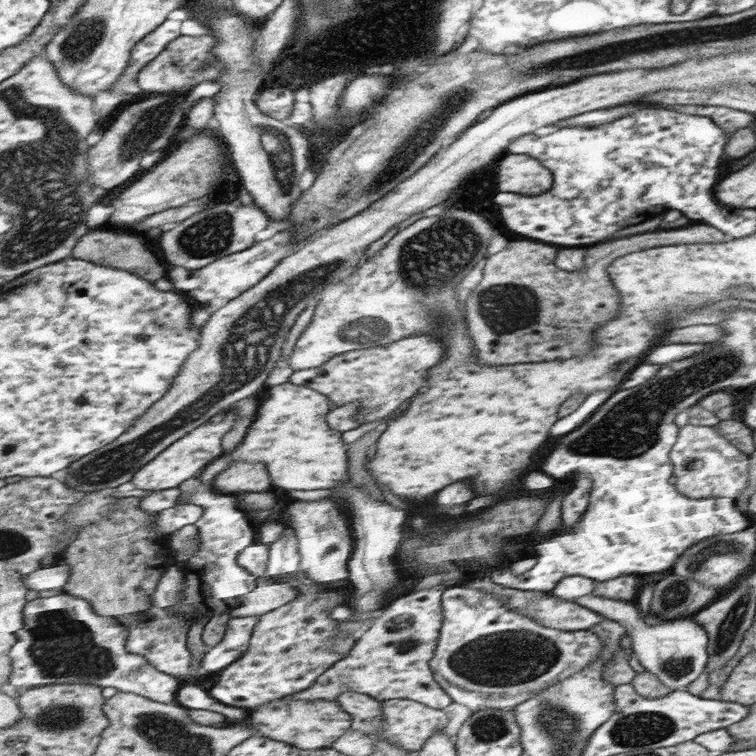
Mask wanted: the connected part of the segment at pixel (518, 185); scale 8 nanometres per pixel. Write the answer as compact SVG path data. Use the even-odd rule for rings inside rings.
M506 154L498 166L498 190L516 194L538 194L549 190L553 174L528 154Z

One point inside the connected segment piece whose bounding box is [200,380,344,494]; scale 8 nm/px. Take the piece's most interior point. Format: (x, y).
(291, 434)

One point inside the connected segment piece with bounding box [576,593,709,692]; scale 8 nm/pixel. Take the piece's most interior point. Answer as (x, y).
(675, 651)

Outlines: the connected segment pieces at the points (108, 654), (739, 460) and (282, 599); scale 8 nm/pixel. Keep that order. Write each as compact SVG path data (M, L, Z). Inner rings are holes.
M60 592L30 601L25 614L27 625L18 635L16 650L10 652L15 663L11 683L21 691L53 684L112 686L155 702L183 705L182 680L157 670L141 654L128 651L128 627L116 617L98 614L90 600Z
M690 423L679 428L678 440L672 446L674 482L680 494L688 498L730 497L737 499L748 485L750 456L740 452L721 436L716 426L696 426Z
M273 582L268 586L260 586L252 592L252 598L248 598L248 606L242 606L240 610L230 610L230 615L234 618L244 618L244 616L264 616L275 611L288 603L295 601L300 589L288 583Z

